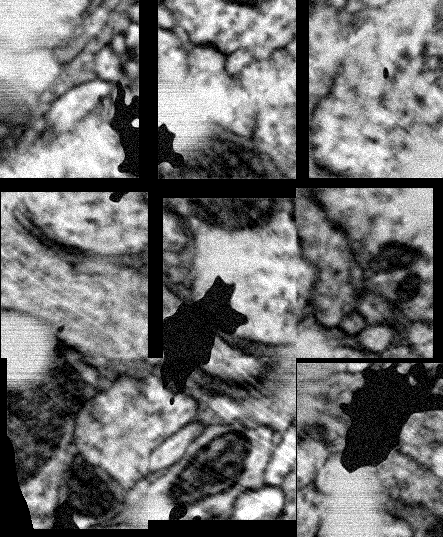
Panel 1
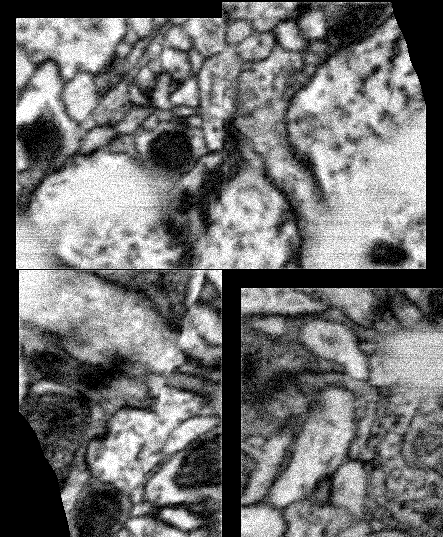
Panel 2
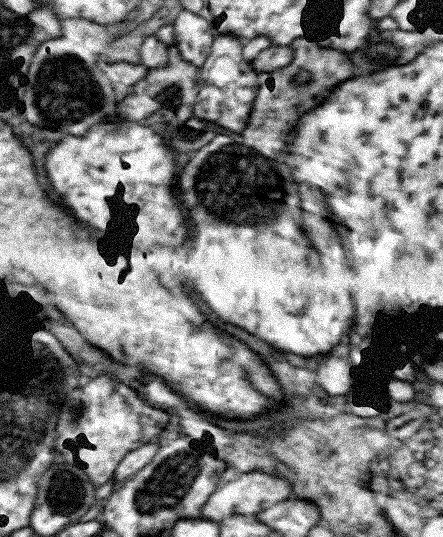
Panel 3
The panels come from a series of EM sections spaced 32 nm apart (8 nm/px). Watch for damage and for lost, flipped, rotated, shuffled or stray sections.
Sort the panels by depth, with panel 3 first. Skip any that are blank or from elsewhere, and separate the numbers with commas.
3, 1, 2

